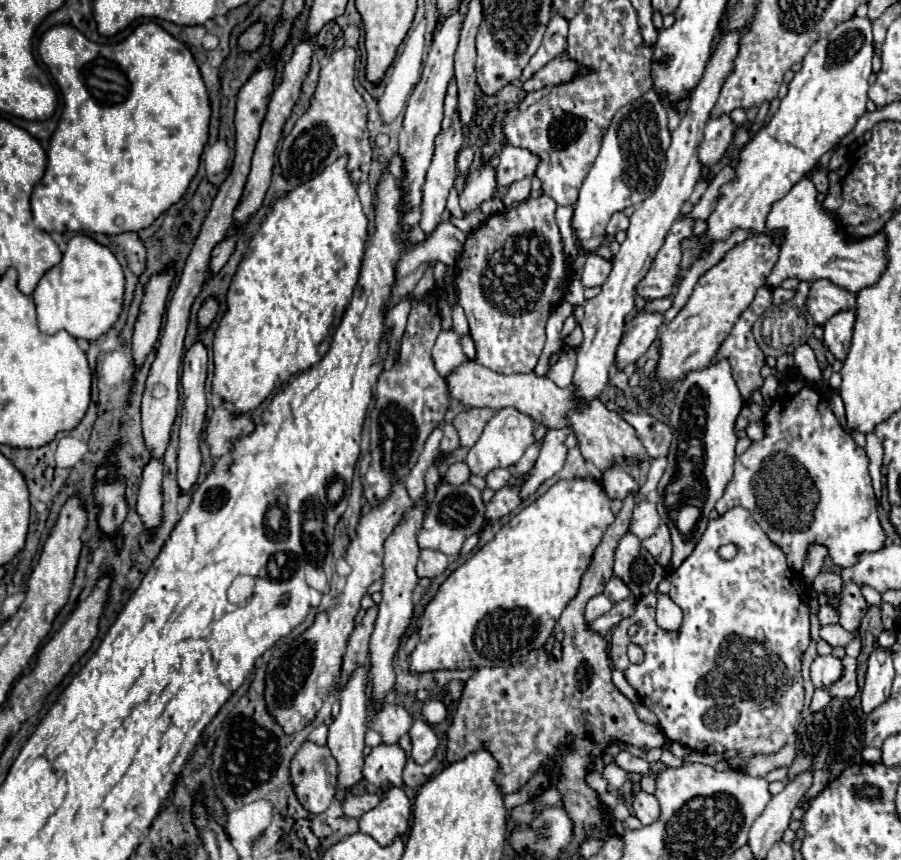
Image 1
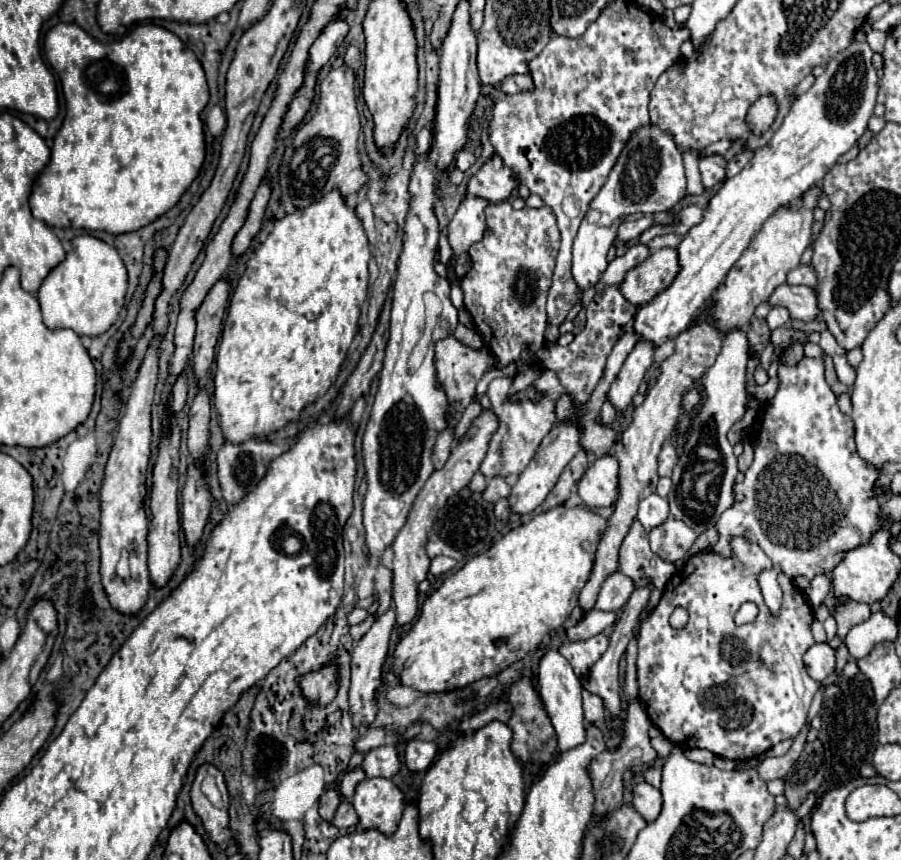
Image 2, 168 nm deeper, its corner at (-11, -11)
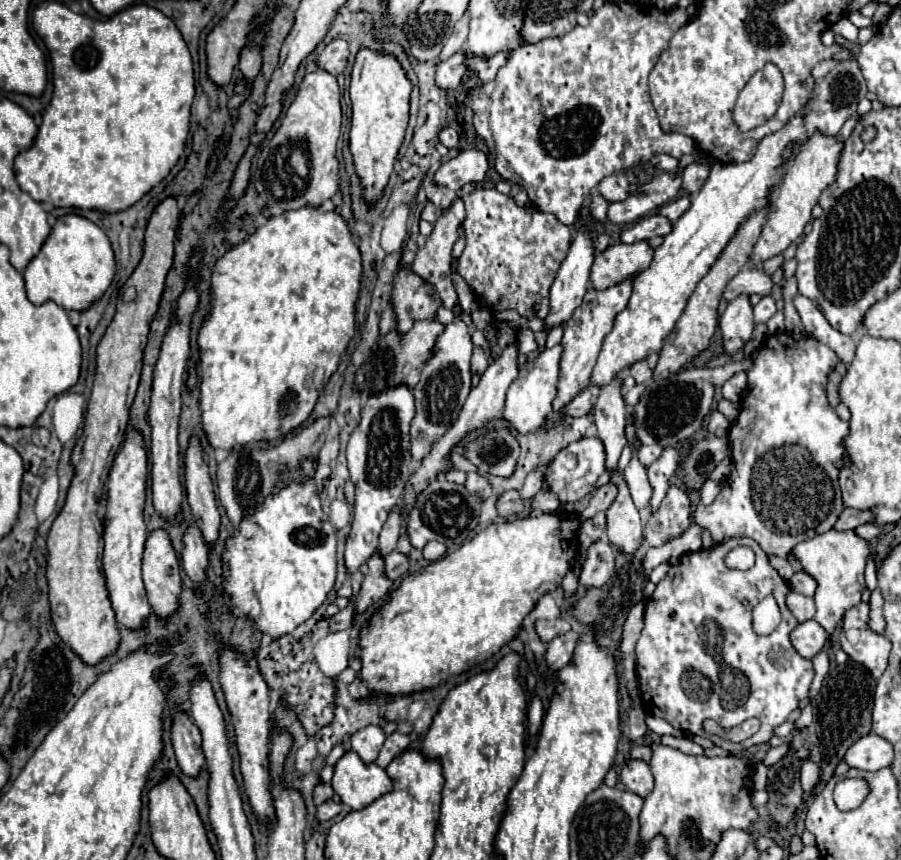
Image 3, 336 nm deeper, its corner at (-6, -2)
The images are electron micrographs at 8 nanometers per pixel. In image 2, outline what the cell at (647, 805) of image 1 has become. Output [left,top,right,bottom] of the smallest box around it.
[632,781,662,821]

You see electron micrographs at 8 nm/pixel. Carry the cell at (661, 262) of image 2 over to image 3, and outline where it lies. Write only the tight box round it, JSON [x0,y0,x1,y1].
[589,242,653,290]

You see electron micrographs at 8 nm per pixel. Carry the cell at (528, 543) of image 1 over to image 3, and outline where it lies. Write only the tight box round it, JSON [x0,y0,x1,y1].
[359,514,577,698]

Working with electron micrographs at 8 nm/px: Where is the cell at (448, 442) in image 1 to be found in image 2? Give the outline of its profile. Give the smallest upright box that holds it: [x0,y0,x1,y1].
[434,337,494,429]

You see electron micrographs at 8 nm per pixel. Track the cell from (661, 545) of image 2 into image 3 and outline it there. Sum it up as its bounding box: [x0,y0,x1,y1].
[643,484,691,546]

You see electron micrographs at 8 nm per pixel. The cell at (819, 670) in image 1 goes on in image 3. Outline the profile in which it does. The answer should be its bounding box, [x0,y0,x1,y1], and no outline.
[791,620,827,658]

